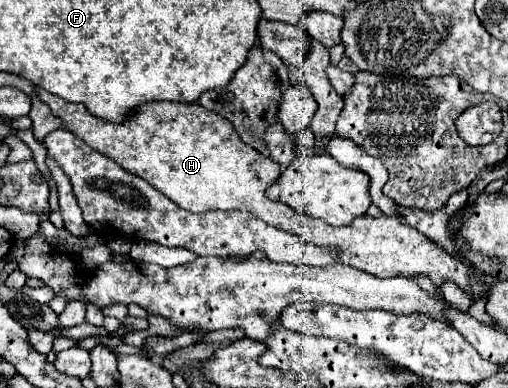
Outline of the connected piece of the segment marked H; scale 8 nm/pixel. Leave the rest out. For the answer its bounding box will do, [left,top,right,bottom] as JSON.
[34,86,488,296]

